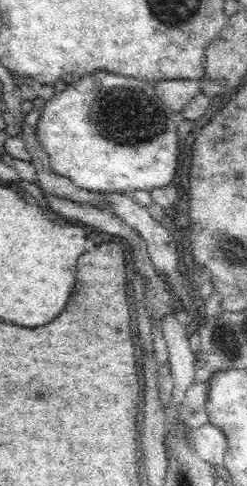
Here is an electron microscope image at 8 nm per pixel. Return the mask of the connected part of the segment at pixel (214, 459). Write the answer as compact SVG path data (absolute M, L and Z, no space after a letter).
M209 422L199 427L193 437L195 449L201 458L215 466L224 464L228 441L222 429Z

